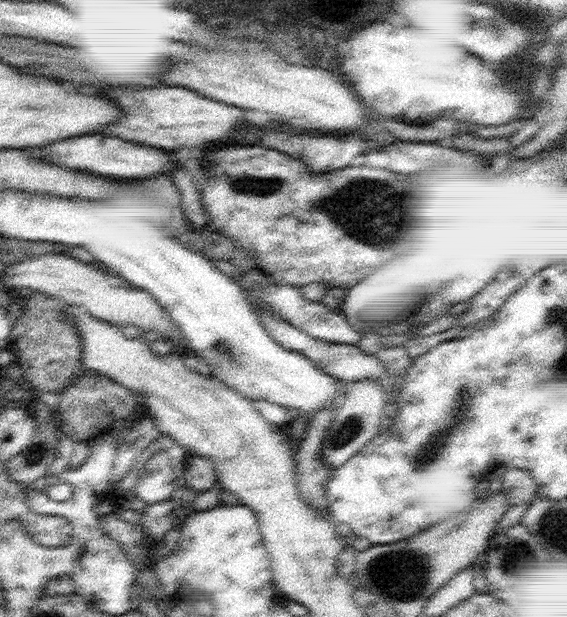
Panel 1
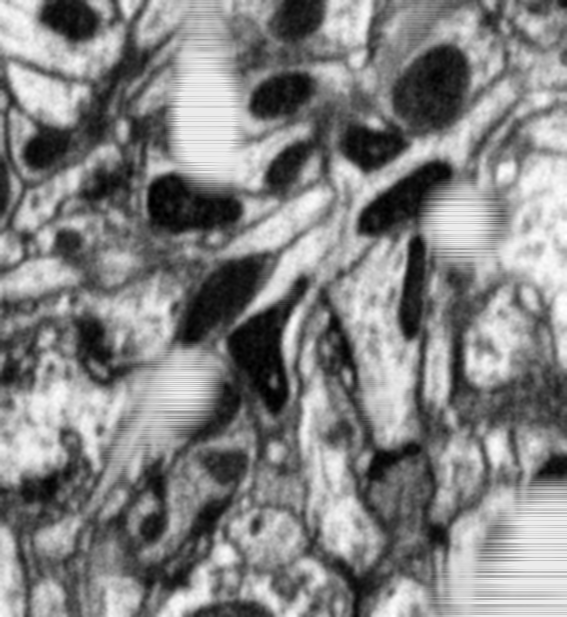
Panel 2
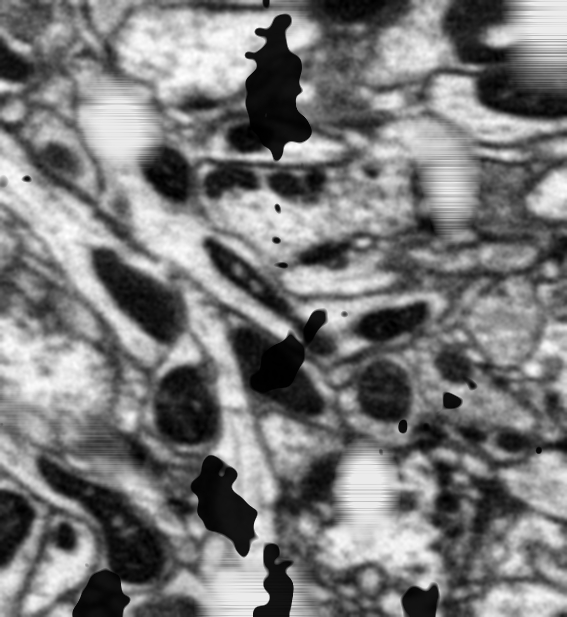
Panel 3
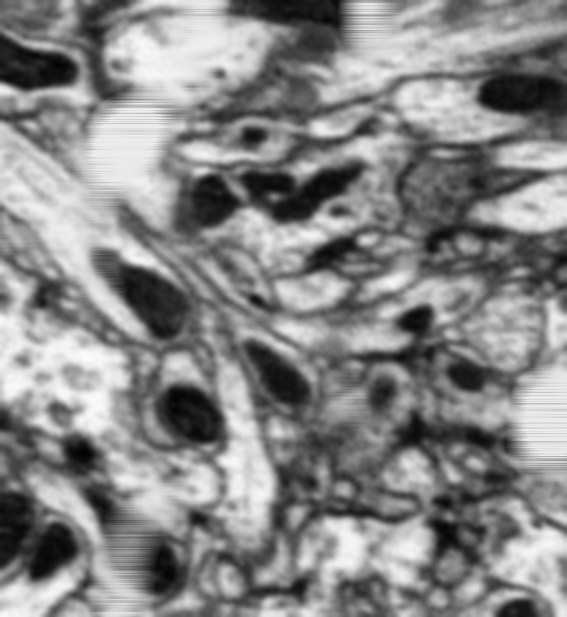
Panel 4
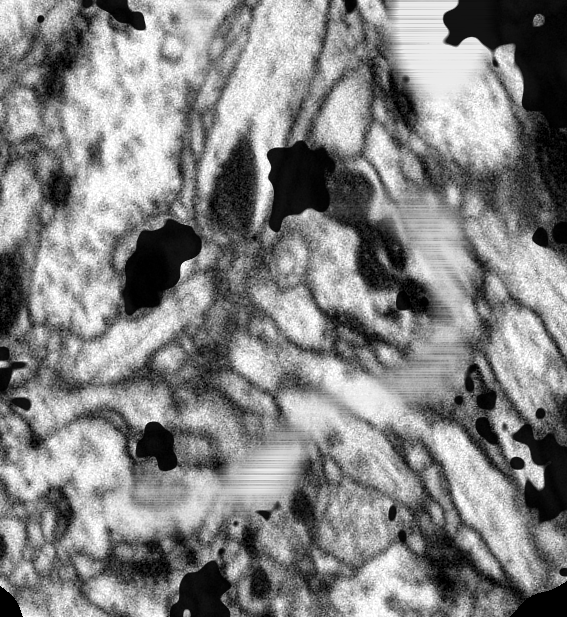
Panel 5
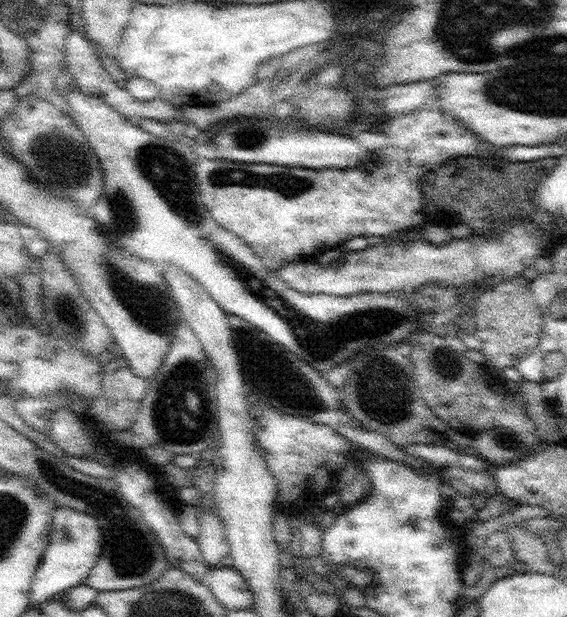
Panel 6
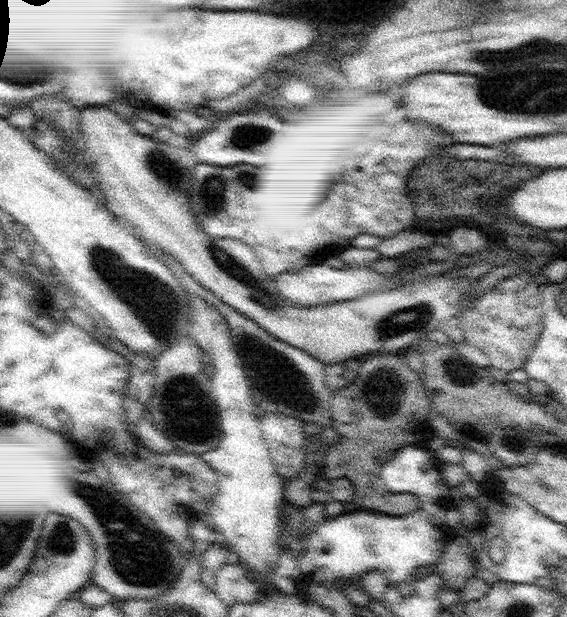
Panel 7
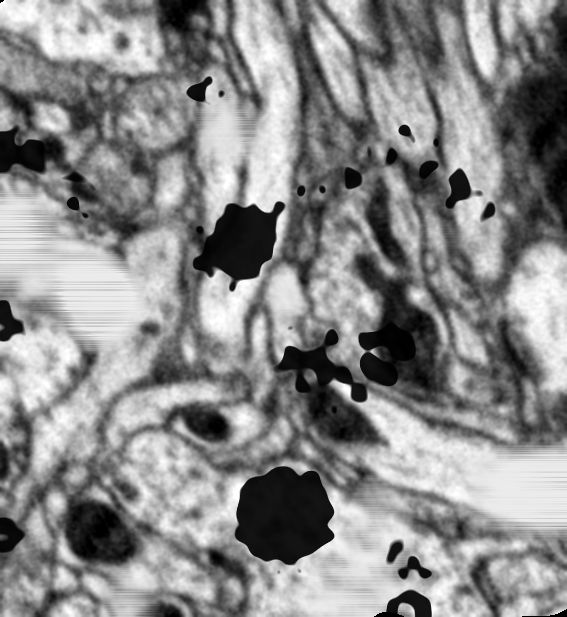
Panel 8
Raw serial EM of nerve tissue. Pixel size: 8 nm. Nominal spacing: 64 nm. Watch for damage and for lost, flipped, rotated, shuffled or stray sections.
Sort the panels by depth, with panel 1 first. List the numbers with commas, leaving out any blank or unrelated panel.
1, 8, 5, 4, 7, 3, 6, 2

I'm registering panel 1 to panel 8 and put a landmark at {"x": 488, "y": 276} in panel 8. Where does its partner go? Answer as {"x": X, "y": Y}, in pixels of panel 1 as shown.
{"x": 341, "y": 109}

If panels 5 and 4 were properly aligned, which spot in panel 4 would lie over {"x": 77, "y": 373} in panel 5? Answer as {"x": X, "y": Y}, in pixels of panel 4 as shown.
{"x": 253, "y": 523}

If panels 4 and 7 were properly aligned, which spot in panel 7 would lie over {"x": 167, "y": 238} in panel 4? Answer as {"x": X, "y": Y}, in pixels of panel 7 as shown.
{"x": 167, "y": 239}

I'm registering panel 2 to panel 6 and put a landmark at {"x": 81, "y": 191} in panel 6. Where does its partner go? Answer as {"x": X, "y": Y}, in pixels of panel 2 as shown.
{"x": 402, "y": 107}

